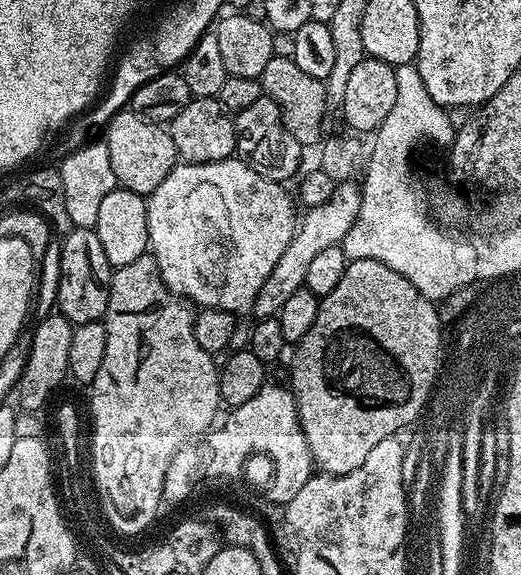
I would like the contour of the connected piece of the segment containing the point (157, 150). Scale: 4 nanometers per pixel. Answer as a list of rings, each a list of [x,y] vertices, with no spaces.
[[[125,109],[117,112],[106,126],[106,144],[110,165],[113,166],[117,184],[145,197],[152,194],[177,166],[178,156],[174,149],[172,132],[167,126],[152,123],[136,111]]]

